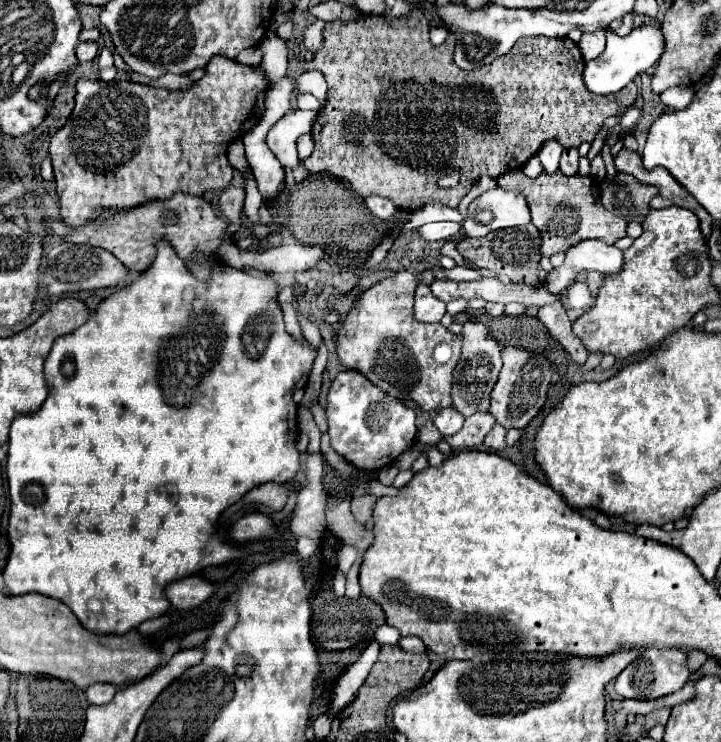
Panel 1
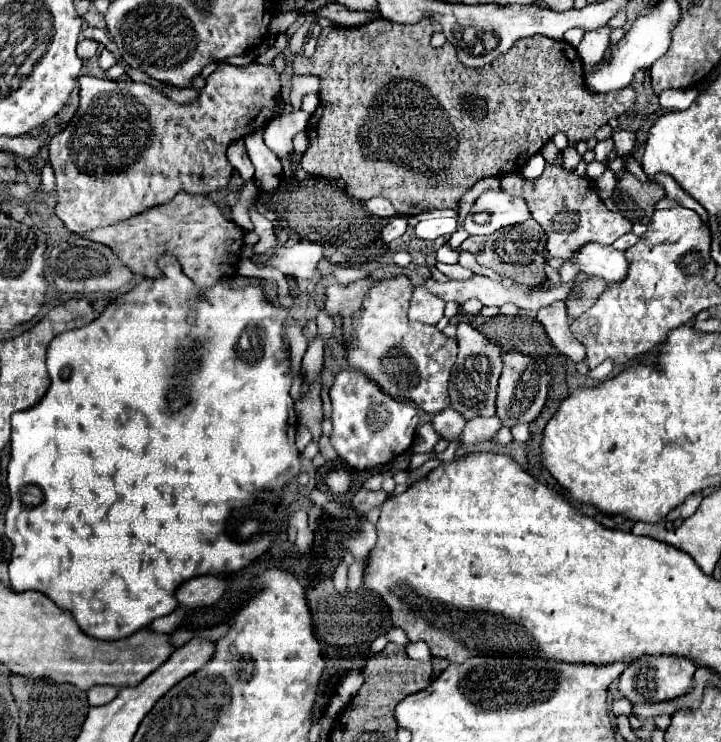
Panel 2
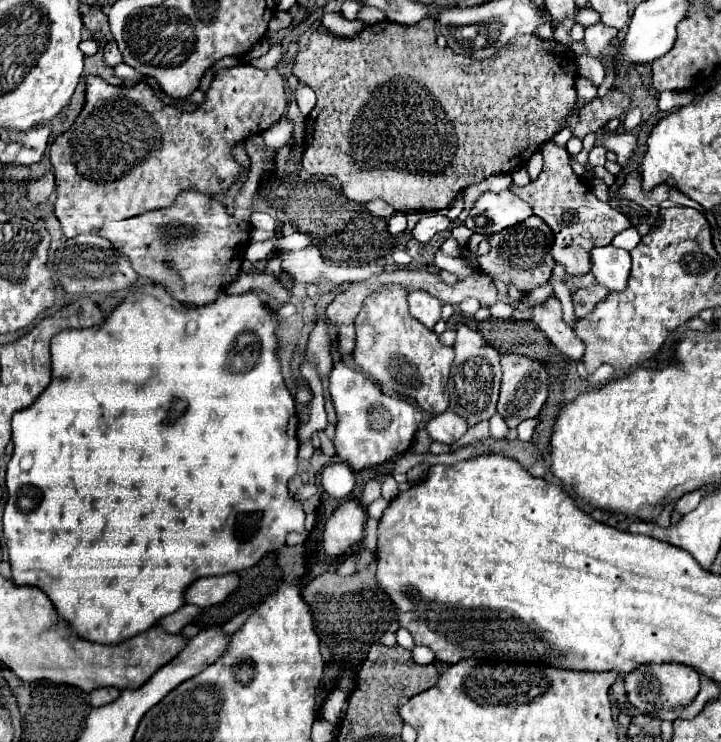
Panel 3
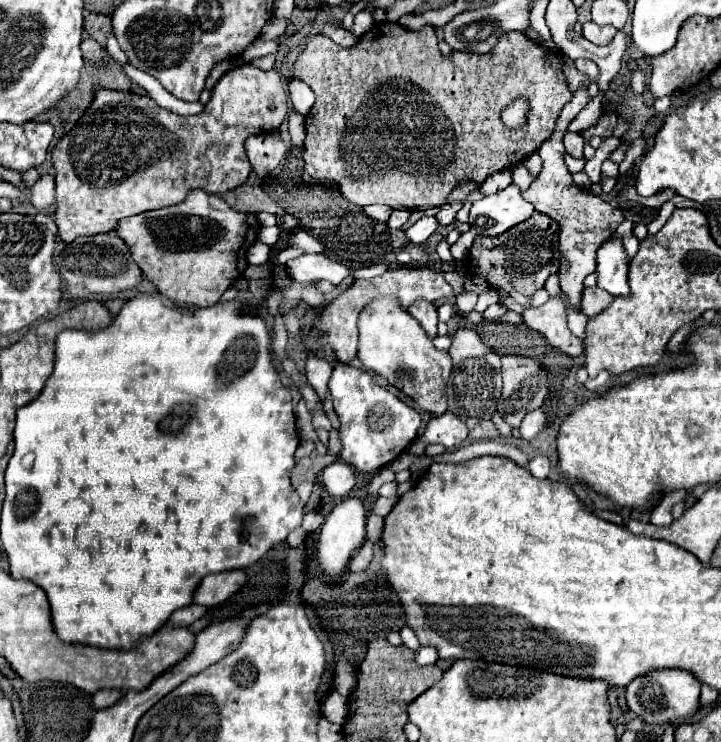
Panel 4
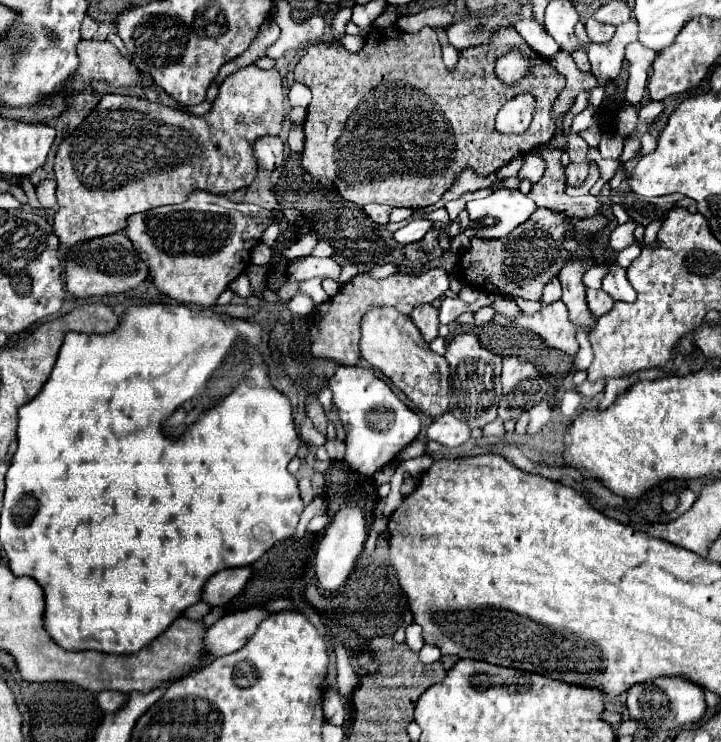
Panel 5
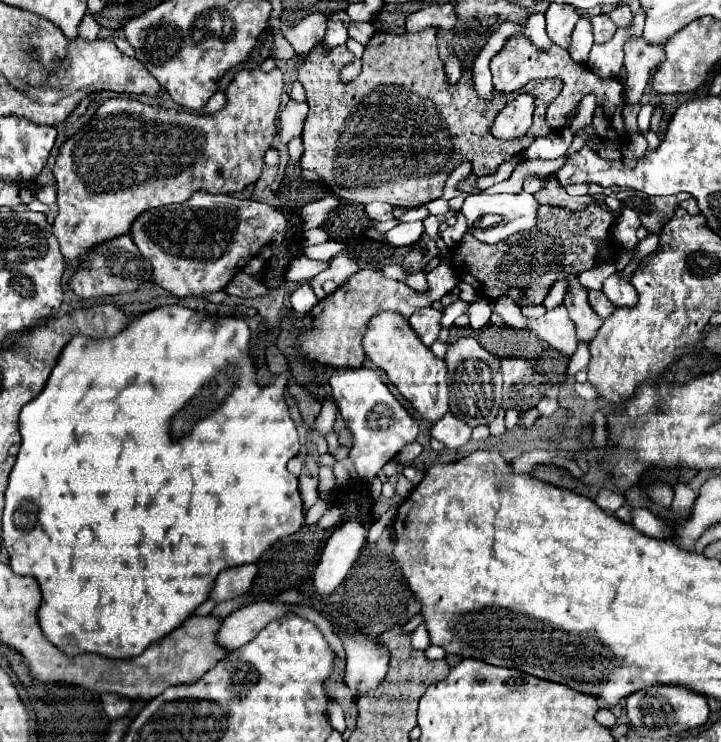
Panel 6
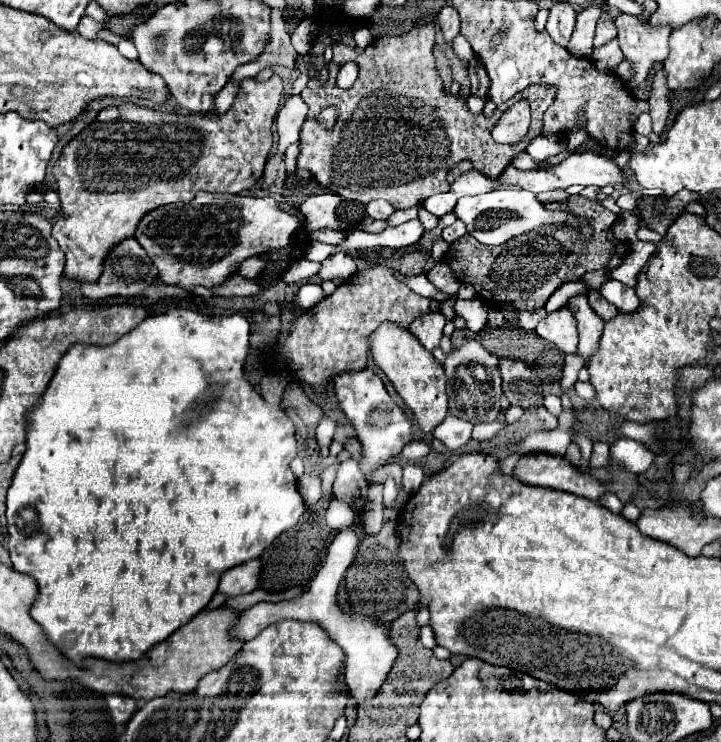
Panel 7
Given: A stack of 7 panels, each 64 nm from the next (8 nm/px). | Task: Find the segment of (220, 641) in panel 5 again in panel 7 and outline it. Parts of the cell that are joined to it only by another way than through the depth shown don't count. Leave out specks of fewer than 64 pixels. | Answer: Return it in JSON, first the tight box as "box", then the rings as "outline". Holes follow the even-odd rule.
{"box":[228,528,398,704],"outline":[[[344,528],[334,536],[332,544],[328,546],[326,558],[320,564],[306,594],[302,594],[294,600],[278,602],[278,604],[272,604],[272,602],[254,604],[252,608],[240,612],[236,624],[232,624],[232,628],[228,630],[228,636],[234,640],[240,640],[240,642],[248,642],[248,640],[256,638],[266,626],[280,622],[284,618],[308,620],[308,622],[322,624],[322,628],[328,632],[328,636],[334,642],[338,642],[340,648],[344,650],[344,654],[346,654],[346,684],[348,684],[350,694],[356,698],[356,702],[362,704],[366,698],[374,696],[380,690],[382,682],[386,680],[386,676],[398,656],[398,650],[388,640],[388,626],[376,624],[374,620],[370,620],[366,616],[358,616],[358,614],[348,616],[336,606],[338,584],[344,578],[346,570],[350,568],[350,540],[358,540],[358,532],[352,528]]]}

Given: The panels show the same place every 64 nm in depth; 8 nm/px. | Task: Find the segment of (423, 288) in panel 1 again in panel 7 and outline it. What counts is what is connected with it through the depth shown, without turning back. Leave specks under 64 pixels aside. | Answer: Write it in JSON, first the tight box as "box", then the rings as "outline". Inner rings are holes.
{"box":[410,312,446,350],"outline":[[[428,312],[428,314],[412,320],[410,332],[422,342],[422,346],[426,350],[434,350],[440,344],[444,322],[446,322],[446,318],[442,312]]]}

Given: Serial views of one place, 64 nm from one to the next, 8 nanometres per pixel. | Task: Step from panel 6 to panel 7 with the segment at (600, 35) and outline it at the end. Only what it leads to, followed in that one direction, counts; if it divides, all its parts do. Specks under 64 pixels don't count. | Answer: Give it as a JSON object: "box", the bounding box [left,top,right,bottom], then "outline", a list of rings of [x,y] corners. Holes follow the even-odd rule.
{"box":[594,14,616,46],"outline":[[[610,14],[600,16],[598,24],[596,24],[596,36],[594,36],[594,46],[602,46],[606,42],[610,42],[616,36],[616,26],[614,26],[614,18]]]}

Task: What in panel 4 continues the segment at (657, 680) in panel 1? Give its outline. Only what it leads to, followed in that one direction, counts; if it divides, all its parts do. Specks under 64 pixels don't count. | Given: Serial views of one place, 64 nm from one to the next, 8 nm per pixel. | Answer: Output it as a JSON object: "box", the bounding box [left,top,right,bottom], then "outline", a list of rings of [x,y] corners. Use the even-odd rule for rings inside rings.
{"box":[626,668,700,724],"outline":[[[668,668],[652,672],[648,676],[638,676],[626,688],[626,702],[630,710],[638,714],[640,720],[650,724],[668,724],[680,716],[682,718],[694,716],[696,710],[700,708],[698,698],[700,698],[700,680],[690,676],[690,672],[678,668]]]}

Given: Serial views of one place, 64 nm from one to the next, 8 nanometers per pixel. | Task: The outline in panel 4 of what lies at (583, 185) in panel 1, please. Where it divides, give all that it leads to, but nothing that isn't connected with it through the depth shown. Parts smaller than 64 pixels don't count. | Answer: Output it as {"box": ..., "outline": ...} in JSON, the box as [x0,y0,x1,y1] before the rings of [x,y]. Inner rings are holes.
{"box":[522,86,624,308],"outline":[[[580,86],[572,100],[564,106],[564,110],[558,116],[556,122],[556,130],[554,134],[540,146],[538,154],[544,162],[542,172],[538,174],[538,178],[530,184],[528,190],[522,192],[524,200],[528,200],[530,204],[534,204],[534,208],[538,212],[548,214],[548,218],[556,220],[556,224],[560,224],[560,246],[558,246],[558,254],[560,254],[560,286],[566,292],[570,304],[574,308],[578,308],[580,304],[580,294],[582,294],[582,280],[594,272],[596,268],[596,248],[600,248],[600,244],[604,244],[606,240],[612,238],[612,234],[616,232],[616,228],[624,222],[624,214],[616,212],[616,208],[612,208],[608,202],[604,202],[600,196],[594,196],[586,190],[582,190],[580,186],[574,184],[572,180],[572,172],[568,170],[566,162],[564,162],[564,144],[562,144],[562,136],[568,128],[568,124],[578,116],[580,110],[586,108],[586,104],[592,98],[588,96],[588,86]]]}

